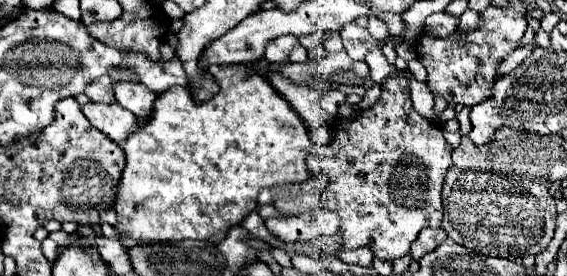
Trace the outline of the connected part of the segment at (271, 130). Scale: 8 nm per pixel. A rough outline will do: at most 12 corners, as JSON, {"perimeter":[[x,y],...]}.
{"perimeter":[[248,65],[124,141],[122,245],[220,243],[310,133]]}

